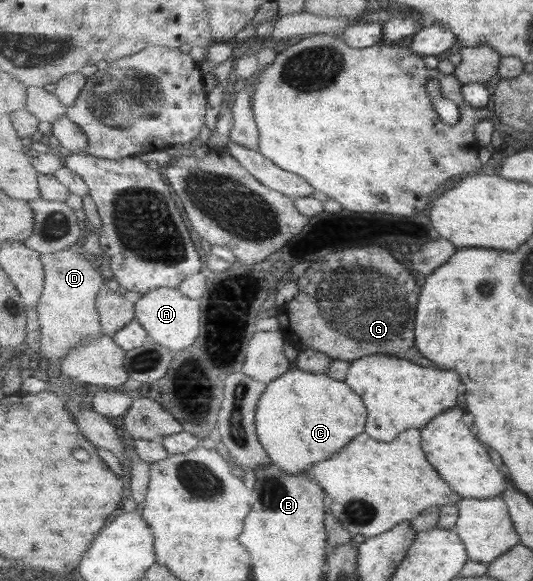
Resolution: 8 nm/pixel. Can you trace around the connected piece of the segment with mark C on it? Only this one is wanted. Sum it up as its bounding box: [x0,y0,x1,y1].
[256,367,368,474]

